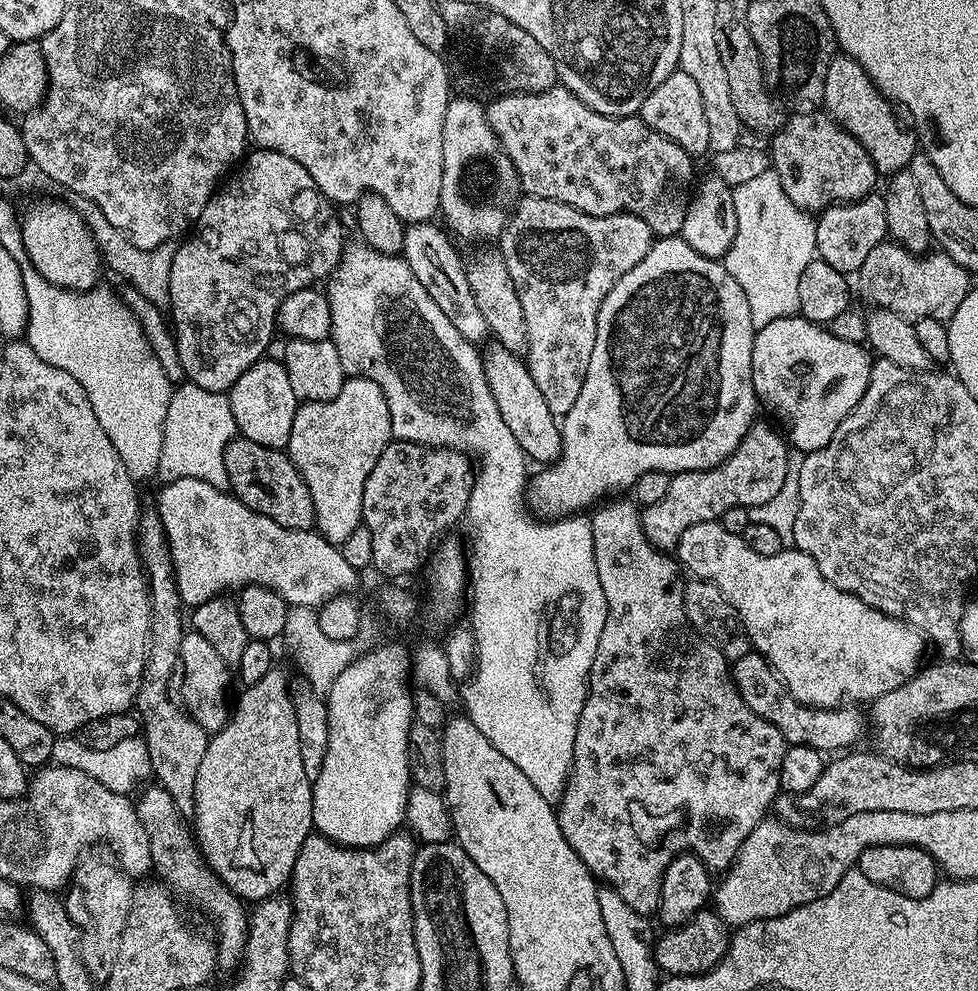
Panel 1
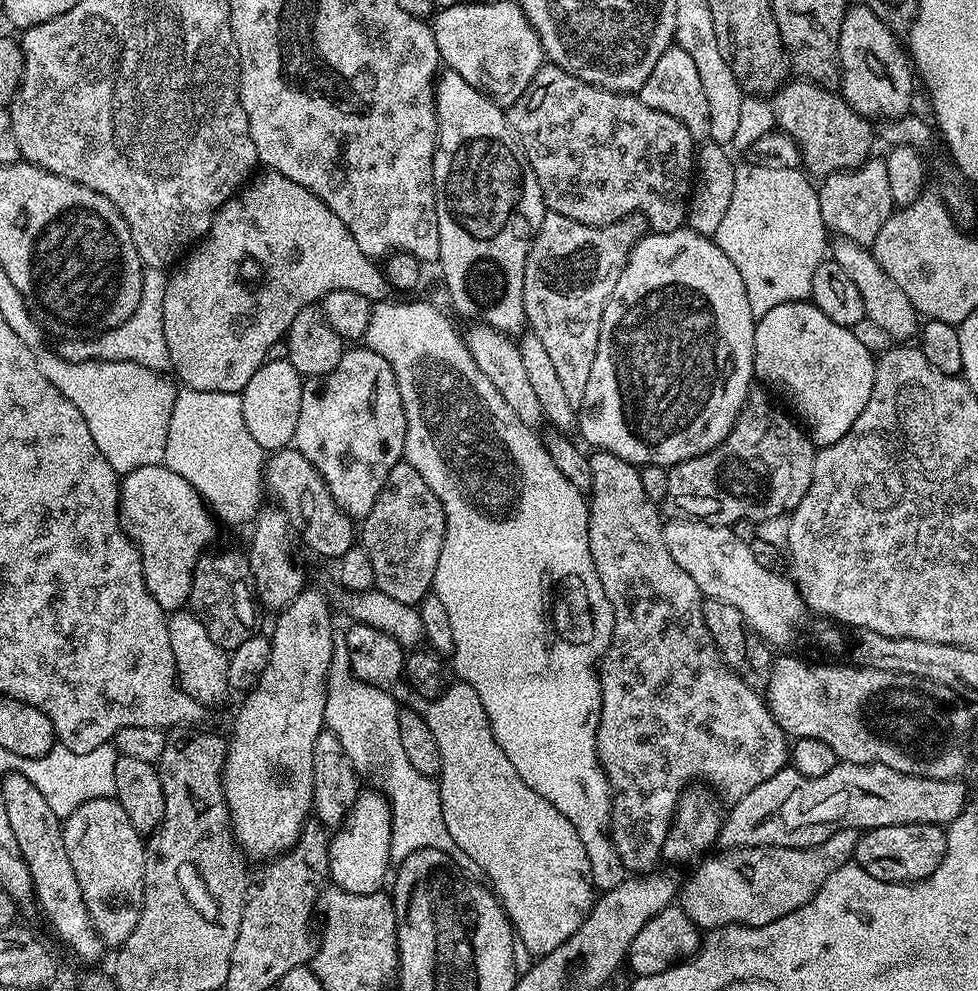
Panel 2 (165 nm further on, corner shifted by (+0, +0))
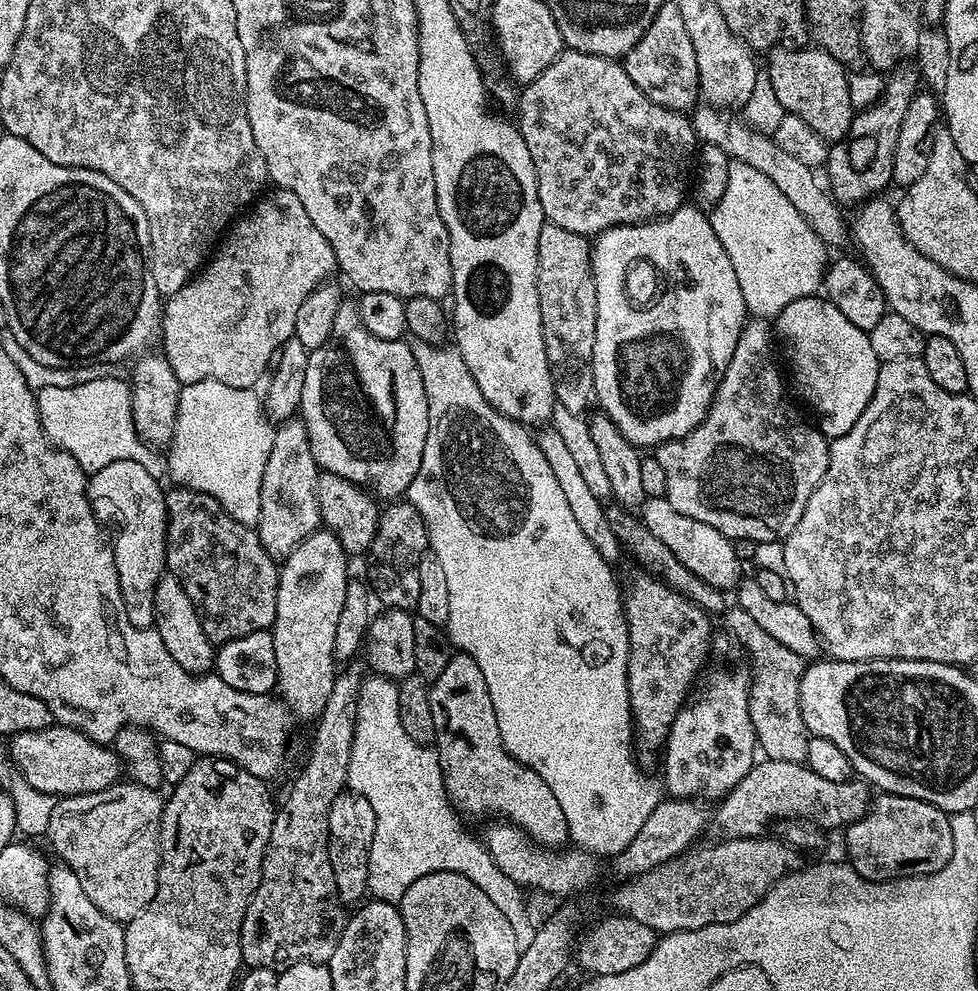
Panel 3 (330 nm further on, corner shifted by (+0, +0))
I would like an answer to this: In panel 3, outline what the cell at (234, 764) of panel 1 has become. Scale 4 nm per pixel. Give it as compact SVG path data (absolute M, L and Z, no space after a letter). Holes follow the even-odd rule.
M327 530L311 532L279 565L280 581L278 582L278 606L276 621L272 623L271 634L274 638L274 658L276 659L276 688L289 712L297 721L315 721L334 690L338 675L338 661L334 654L334 634L338 630L338 618L342 615L342 602L346 602L346 586L350 579L348 573L350 557L344 551L342 542L334 533Z

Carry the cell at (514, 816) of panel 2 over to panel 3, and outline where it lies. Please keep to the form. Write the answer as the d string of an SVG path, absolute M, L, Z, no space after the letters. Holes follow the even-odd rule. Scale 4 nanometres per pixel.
M457 651L450 662L446 662L446 670L431 681L428 693L436 731L434 747L440 754L444 788L452 807L472 816L497 812L500 815L497 817L515 824L538 844L555 849L567 845L566 814L562 814L558 798L554 798L550 786L546 786L532 768L508 753L502 734L498 734L494 702L490 702L490 690L486 690L486 678L482 678L478 662Z

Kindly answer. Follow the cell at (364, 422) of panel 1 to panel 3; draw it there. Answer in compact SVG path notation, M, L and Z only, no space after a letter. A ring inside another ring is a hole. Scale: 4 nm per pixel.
M352 298L344 299L338 306L334 330L328 341L309 351L298 416L306 426L317 468L346 478L381 501L392 502L403 497L418 474L418 466L422 466L426 430L430 430L426 386L422 386L422 370L418 370L412 344L374 338L374 334L364 328L359 303Z

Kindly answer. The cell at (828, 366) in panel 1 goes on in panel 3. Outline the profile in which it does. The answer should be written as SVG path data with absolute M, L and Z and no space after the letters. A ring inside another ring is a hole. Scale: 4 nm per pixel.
M817 294L798 298L798 302L790 302L786 310L778 313L774 317L774 336L779 343L780 340L784 343L784 352L788 355L788 364L792 367L792 376L796 379L801 398L820 415L820 433L831 442L850 431L854 422L862 418L862 410L870 406L870 398L874 398L874 386L878 386L878 370L882 362L874 354L874 346L870 346L868 333L854 326L854 322L849 322L838 306Z

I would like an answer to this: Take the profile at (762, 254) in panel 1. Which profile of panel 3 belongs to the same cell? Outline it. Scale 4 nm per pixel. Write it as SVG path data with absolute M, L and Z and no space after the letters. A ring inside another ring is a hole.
M737 160L729 163L726 191L710 209L710 219L722 250L730 258L730 266L734 266L744 307L753 317L774 318L790 302L821 291L826 245L810 230L806 218L794 210L790 198L754 166Z

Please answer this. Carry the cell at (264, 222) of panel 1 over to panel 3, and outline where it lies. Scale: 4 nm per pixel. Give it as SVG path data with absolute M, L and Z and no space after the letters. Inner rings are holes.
M273 187L271 190L265 191L227 229L226 235L219 241L214 255L205 263L204 267L188 281L186 286L182 286L182 290L178 290L173 296L167 297L166 303L162 308L162 336L164 332L162 355L168 361L170 370L174 370L174 374L180 379L181 385L202 382L203 380L213 380L214 382L226 382L226 386L234 386L235 388L255 389L257 387L256 383L260 379L260 383L265 379L274 357L280 351L280 347L287 340L295 337L298 306L302 306L302 302L306 302L306 294L310 294L320 284L325 283L331 277L328 275L336 271L336 259L334 258L334 250L330 250L330 242L326 242L326 238L322 238L322 233L318 230L318 226L314 226L314 222L310 222L310 214L306 214L306 210L302 207L302 202L298 202L297 196L290 194L290 190L285 188Z

